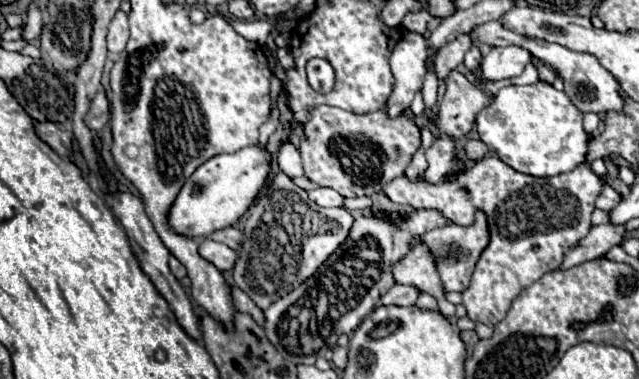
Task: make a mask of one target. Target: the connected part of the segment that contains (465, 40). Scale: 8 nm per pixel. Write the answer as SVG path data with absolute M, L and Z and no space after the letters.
M459 34L455 40L451 40L449 44L445 44L435 58L435 74L439 80L445 80L449 76L451 70L457 68L459 62L463 62L463 56L467 52L467 48L471 46L471 36L469 34Z

